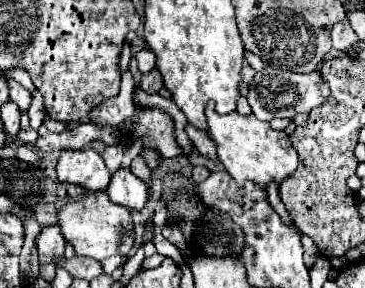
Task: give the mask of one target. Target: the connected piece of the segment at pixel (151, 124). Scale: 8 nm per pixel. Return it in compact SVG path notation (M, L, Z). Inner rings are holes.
M145 108L137 116L133 116L133 120L139 124L137 130L133 132L133 136L125 134L121 142L135 140L137 136L147 136L145 146L157 148L163 156L175 158L183 154L183 148L177 144L177 138L175 138L175 122L163 110Z

